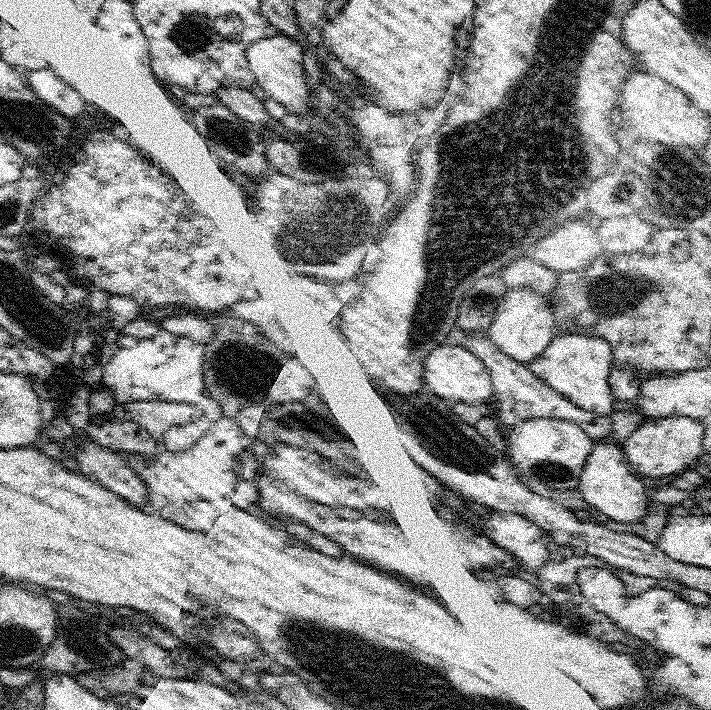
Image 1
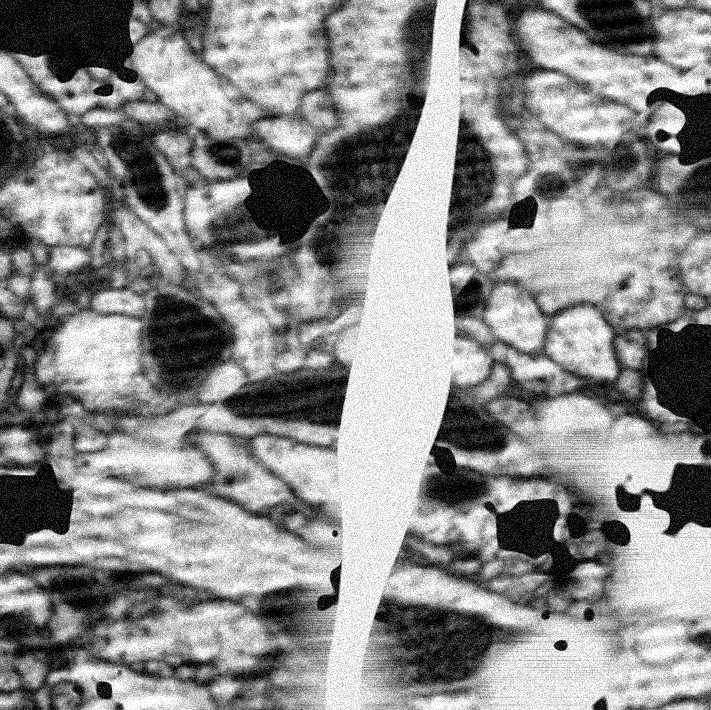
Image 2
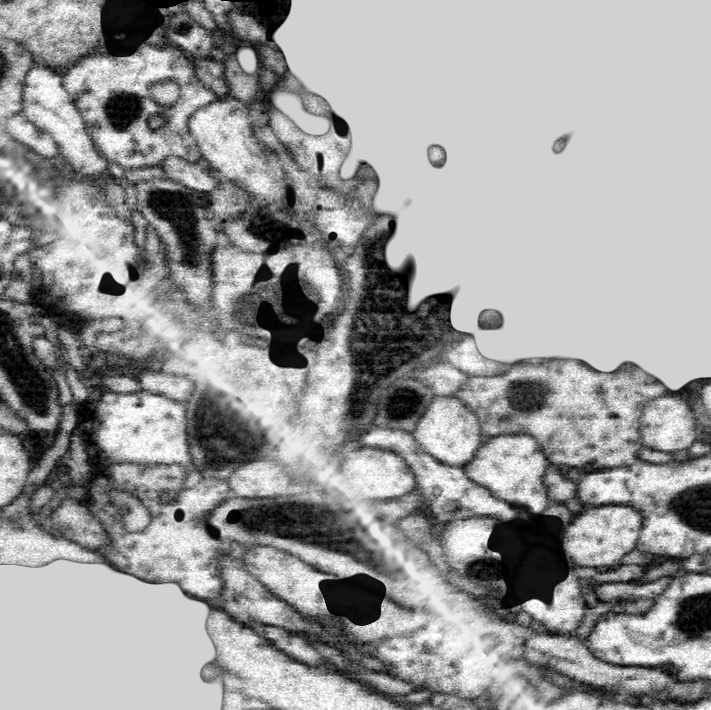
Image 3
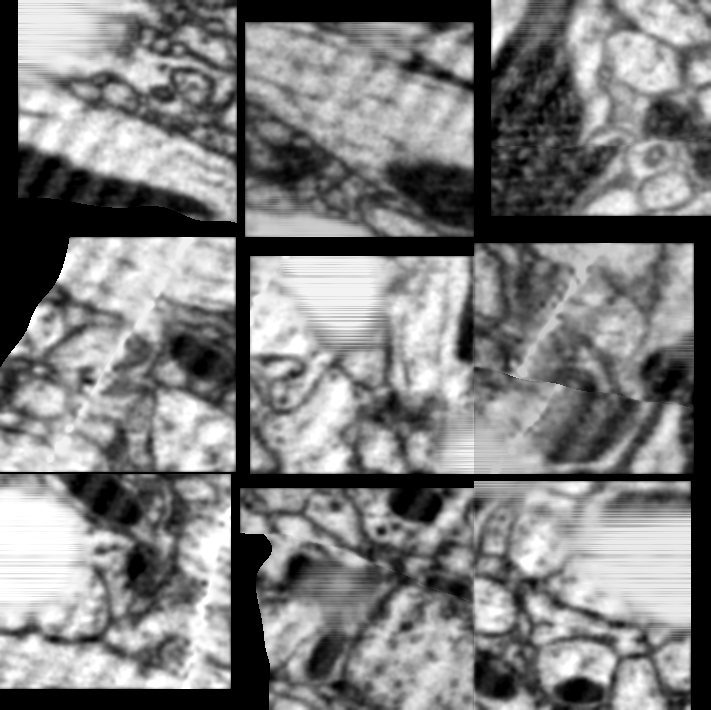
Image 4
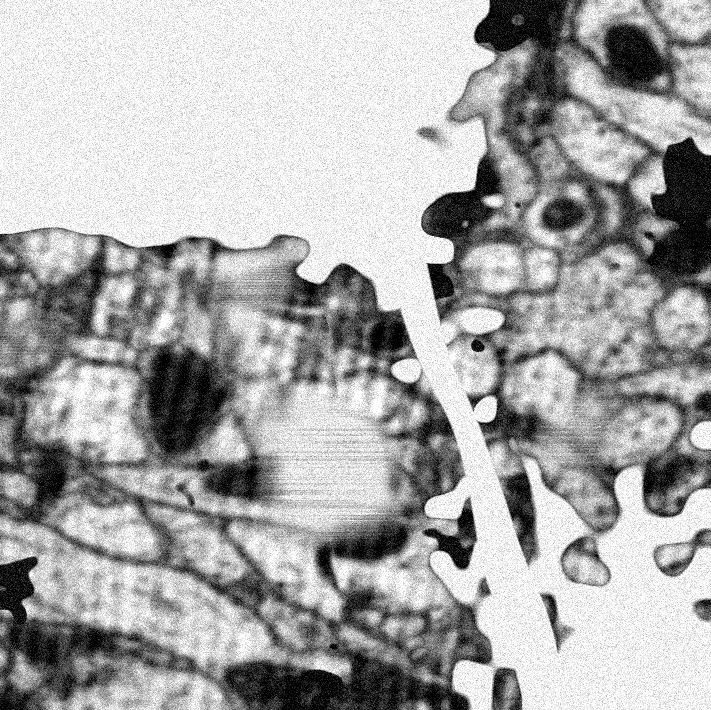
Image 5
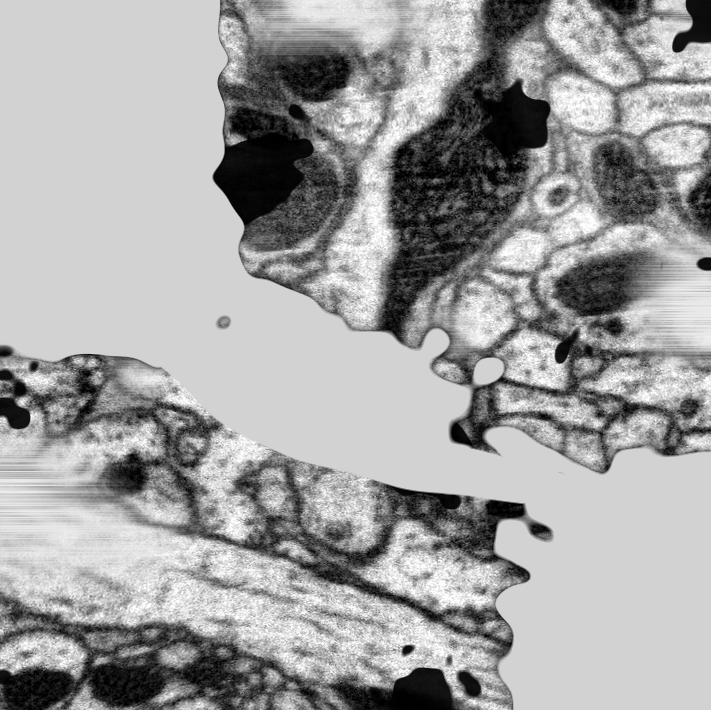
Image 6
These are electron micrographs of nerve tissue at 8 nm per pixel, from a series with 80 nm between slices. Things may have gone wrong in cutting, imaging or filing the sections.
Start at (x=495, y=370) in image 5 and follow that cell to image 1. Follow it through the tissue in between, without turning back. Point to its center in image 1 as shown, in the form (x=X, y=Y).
(x=523, y=326)

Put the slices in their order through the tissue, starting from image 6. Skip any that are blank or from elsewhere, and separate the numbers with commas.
6, 4, 1, 3, 2, 5

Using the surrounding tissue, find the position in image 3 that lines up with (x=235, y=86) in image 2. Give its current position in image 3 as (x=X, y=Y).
(x=301, y=171)

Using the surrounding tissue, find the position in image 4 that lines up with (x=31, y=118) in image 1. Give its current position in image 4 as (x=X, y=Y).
(x=334, y=574)

